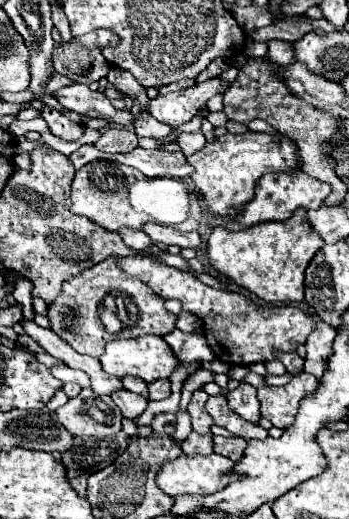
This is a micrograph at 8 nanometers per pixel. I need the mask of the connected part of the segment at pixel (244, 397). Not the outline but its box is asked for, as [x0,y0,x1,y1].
[227,380,259,422]

